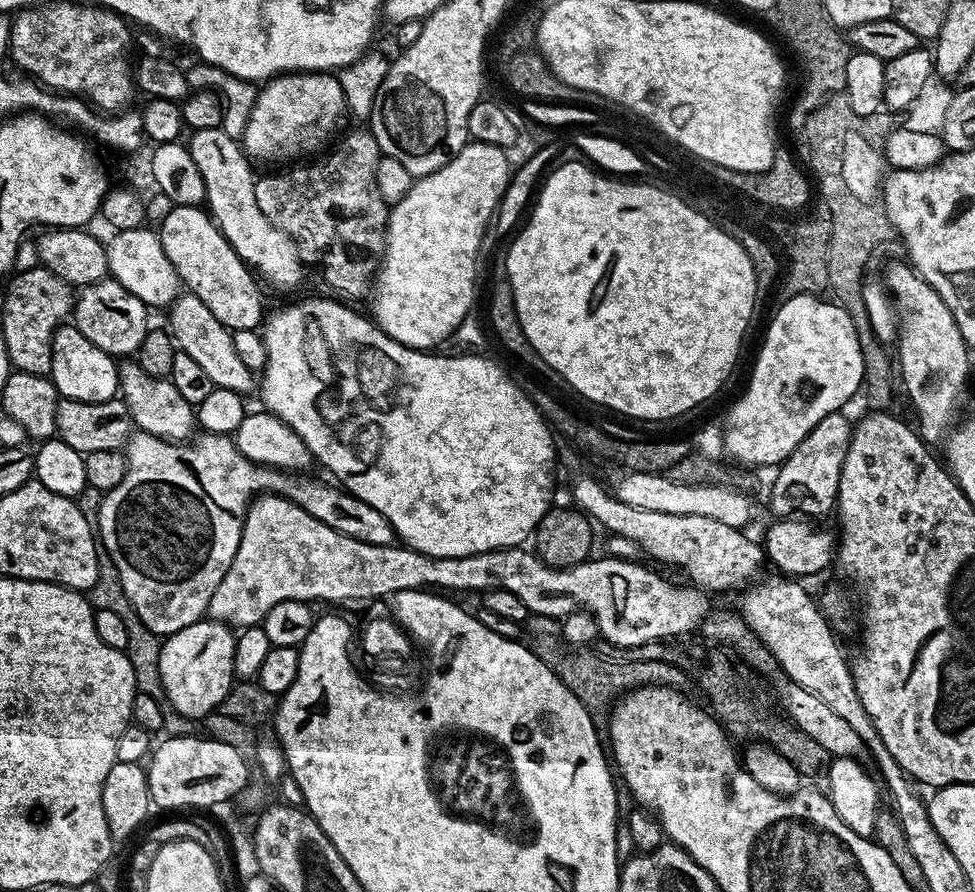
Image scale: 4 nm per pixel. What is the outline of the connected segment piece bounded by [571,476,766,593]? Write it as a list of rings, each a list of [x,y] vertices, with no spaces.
[[[580,476],[573,482],[571,503],[599,527],[601,524],[609,528],[609,533],[630,538],[643,551],[645,548],[664,563],[681,568],[695,587],[709,593],[742,587],[747,580],[754,579],[756,571],[766,564],[763,547],[744,536],[748,534],[741,529],[698,514],[658,514],[658,510],[638,510],[638,506],[626,506],[626,502],[617,500],[609,489],[607,492],[590,476]]]

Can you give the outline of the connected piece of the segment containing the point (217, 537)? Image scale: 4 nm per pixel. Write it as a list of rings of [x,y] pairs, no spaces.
[[[137,431],[126,445],[126,478],[122,478],[114,490],[105,492],[100,503],[99,543],[103,551],[110,554],[138,618],[142,618],[144,625],[157,636],[173,636],[178,630],[205,619],[210,598],[214,598],[214,590],[218,590],[218,582],[222,582],[226,570],[230,570],[230,562],[234,562],[244,529],[244,515],[257,494],[287,496],[302,506],[306,514],[326,522],[326,526],[350,538],[358,538],[358,542],[386,546],[397,539],[390,522],[386,522],[374,506],[366,506],[366,502],[345,492],[343,487],[307,480],[304,474],[289,475],[287,471],[256,464],[238,450],[232,436],[204,434],[201,437],[201,440],[193,439],[191,442],[173,442]]]

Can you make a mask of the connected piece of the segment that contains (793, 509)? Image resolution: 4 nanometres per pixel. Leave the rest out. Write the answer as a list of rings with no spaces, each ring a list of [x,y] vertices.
[[[843,411],[830,414],[798,442],[795,450],[789,454],[784,463],[779,465],[776,481],[772,484],[772,508],[780,518],[816,518],[812,516],[824,516],[827,512],[831,513],[836,506],[838,498],[838,482],[842,478],[842,466],[846,462],[846,450],[850,450],[852,441],[853,421],[848,421],[844,417]]]

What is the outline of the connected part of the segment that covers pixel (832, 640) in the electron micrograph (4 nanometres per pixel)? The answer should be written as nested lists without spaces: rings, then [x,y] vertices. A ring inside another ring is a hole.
[[[772,574],[769,580],[754,585],[741,598],[739,611],[752,633],[772,653],[775,663],[784,667],[783,675],[802,690],[810,690],[810,694],[822,698],[822,702],[826,702],[830,710],[835,710],[838,718],[850,722],[865,745],[870,746],[880,735],[858,698],[849,661],[844,661],[844,652],[836,641],[837,633],[829,617],[820,611],[814,596],[800,584],[803,583],[799,579]]]

